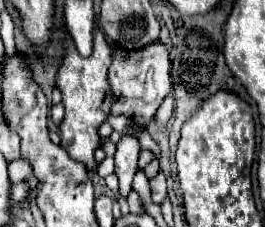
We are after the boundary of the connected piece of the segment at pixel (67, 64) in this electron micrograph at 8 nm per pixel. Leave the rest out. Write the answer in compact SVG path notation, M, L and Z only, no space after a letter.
M97 26L94 28L94 52L90 58L82 58L72 44L72 40L66 40L66 56L58 70L56 88L62 92L62 104L66 108L66 116L59 125L60 144L70 154L70 158L82 162L86 170L96 172L98 162L94 160L94 150L100 146L98 128L106 122L110 114L112 104L112 90L108 84L108 66L112 64L112 50L108 42L104 40L103 33Z

